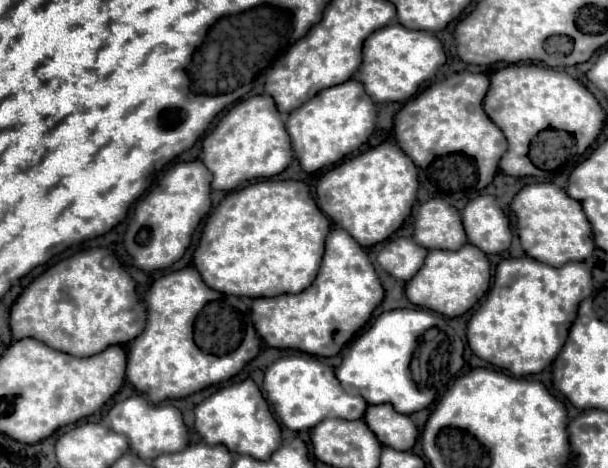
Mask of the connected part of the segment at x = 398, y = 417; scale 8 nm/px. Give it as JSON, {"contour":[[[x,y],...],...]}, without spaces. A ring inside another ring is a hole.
{"contour":[[[370,405],[366,409],[364,421],[386,447],[410,451],[418,439],[418,429],[412,417],[394,411],[392,405]]]}

